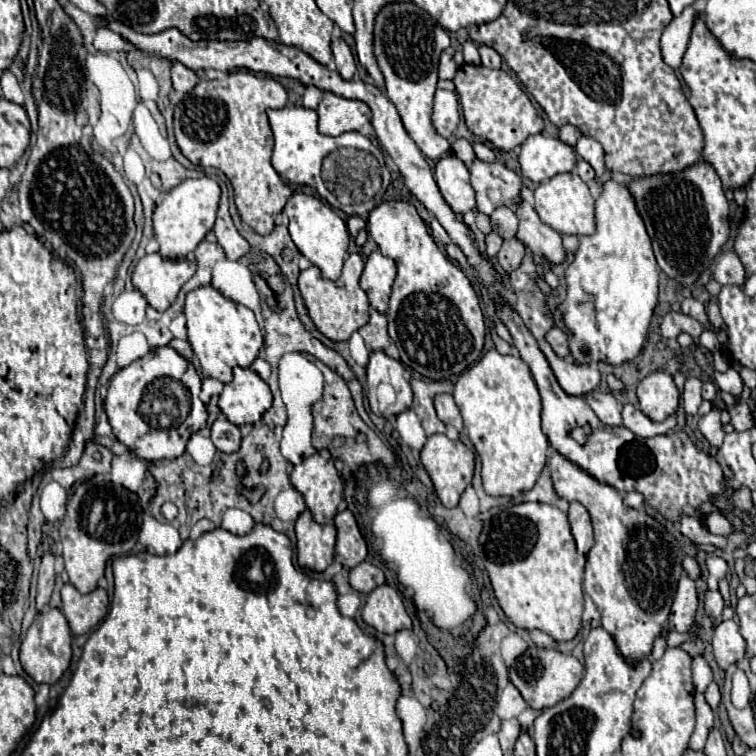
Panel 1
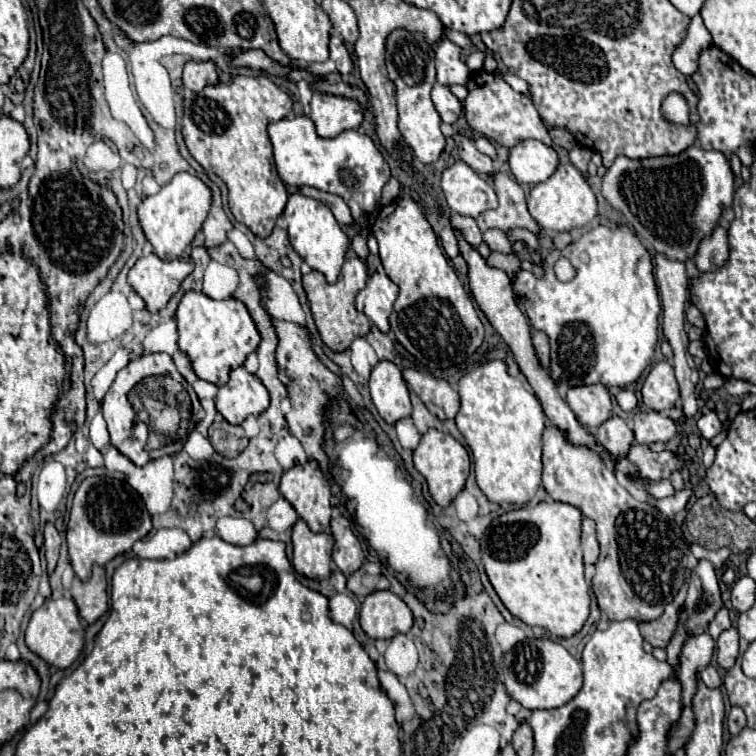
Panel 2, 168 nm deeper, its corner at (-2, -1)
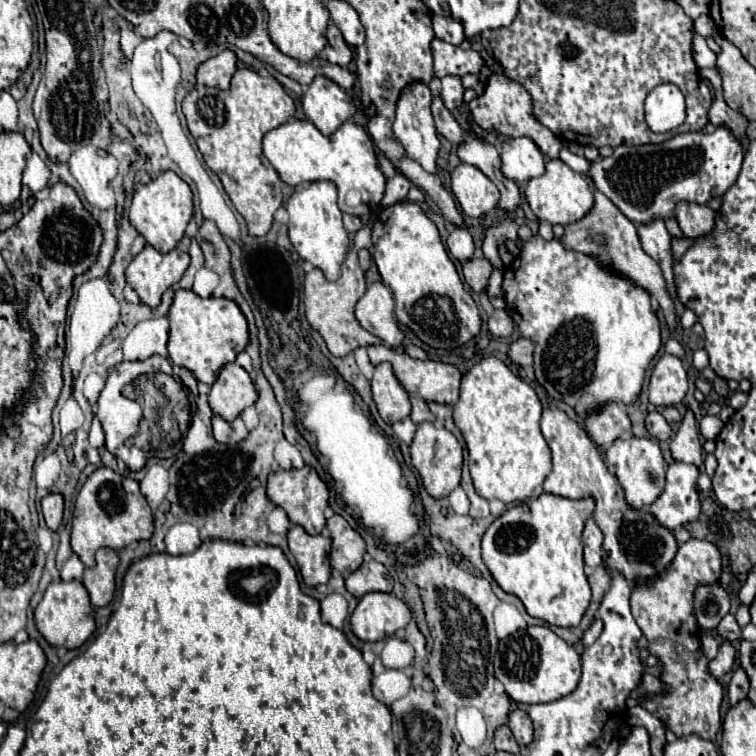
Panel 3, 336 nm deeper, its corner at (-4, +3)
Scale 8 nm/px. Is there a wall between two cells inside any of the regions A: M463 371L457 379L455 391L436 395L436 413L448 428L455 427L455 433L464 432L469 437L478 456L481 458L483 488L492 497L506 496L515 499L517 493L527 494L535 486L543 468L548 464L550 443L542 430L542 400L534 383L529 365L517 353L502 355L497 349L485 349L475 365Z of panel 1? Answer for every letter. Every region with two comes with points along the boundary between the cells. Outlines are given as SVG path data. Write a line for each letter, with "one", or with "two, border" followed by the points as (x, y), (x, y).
A: two, border (452, 395), (462, 418), (464, 431)

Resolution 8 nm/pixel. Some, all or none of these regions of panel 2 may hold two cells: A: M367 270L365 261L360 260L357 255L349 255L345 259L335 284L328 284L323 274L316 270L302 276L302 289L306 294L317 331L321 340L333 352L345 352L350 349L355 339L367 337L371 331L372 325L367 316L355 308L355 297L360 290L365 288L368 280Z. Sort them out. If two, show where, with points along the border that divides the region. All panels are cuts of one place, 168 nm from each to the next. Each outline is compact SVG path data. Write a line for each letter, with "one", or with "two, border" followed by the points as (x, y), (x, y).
A: one

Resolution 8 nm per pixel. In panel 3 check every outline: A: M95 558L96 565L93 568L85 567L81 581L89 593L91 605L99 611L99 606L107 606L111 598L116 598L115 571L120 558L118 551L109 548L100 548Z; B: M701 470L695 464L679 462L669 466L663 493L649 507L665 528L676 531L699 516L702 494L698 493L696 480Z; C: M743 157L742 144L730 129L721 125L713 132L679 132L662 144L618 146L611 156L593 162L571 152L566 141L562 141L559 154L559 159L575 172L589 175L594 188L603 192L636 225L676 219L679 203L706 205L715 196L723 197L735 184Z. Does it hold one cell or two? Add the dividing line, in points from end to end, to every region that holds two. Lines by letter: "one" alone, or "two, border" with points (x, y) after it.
A: one
B: one
C: one

